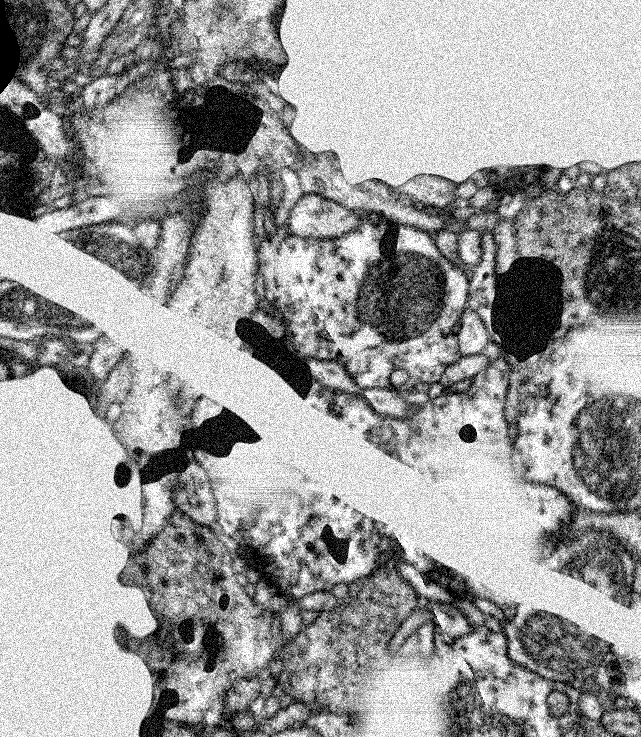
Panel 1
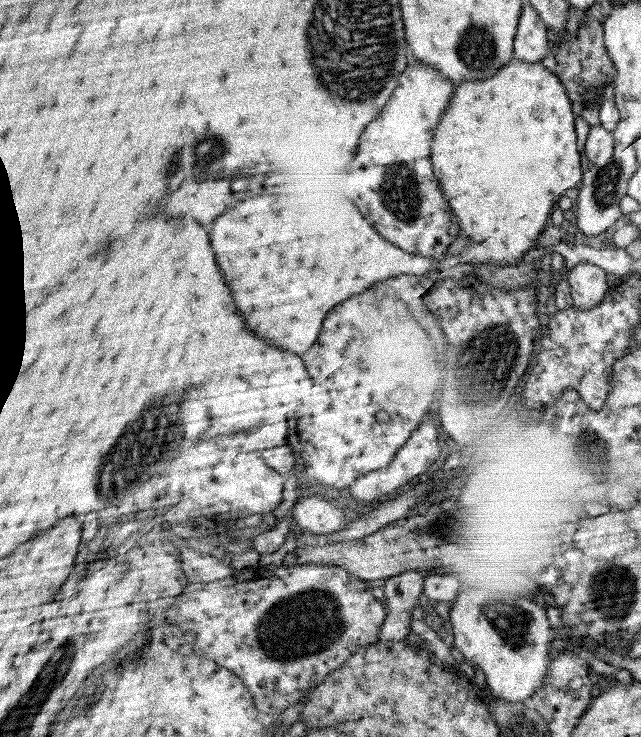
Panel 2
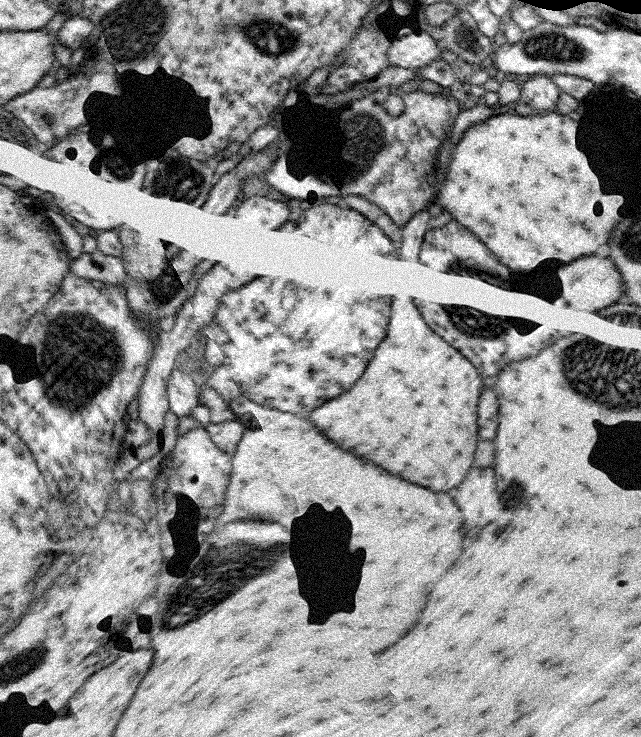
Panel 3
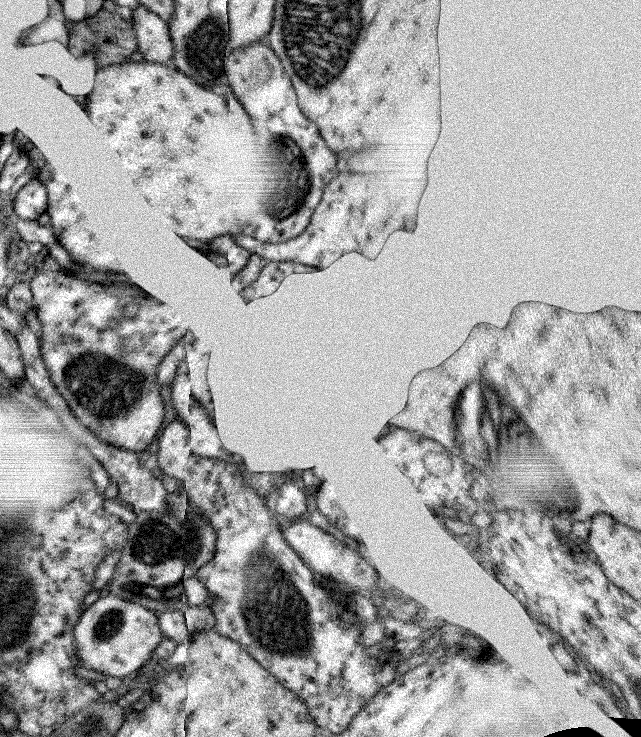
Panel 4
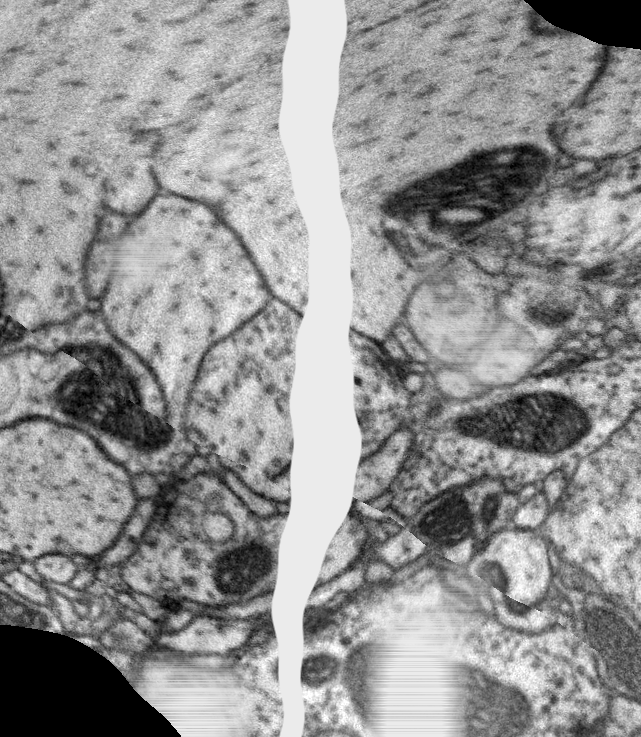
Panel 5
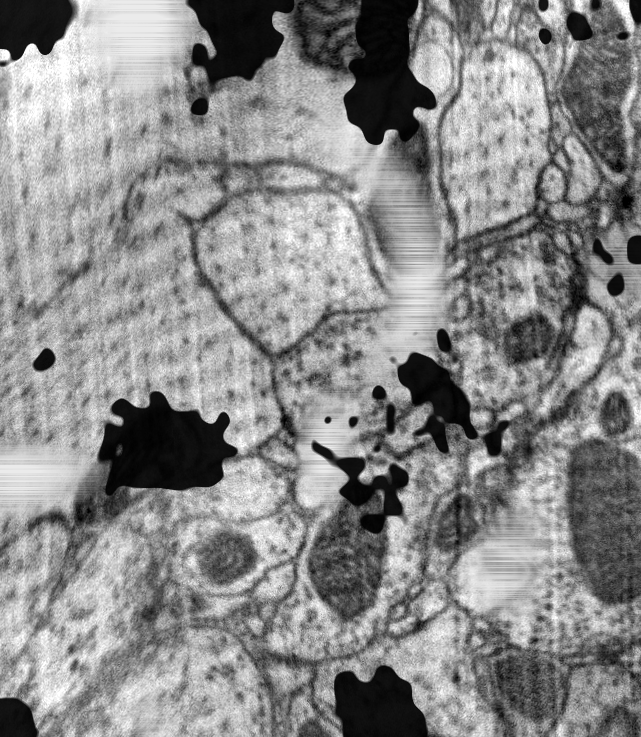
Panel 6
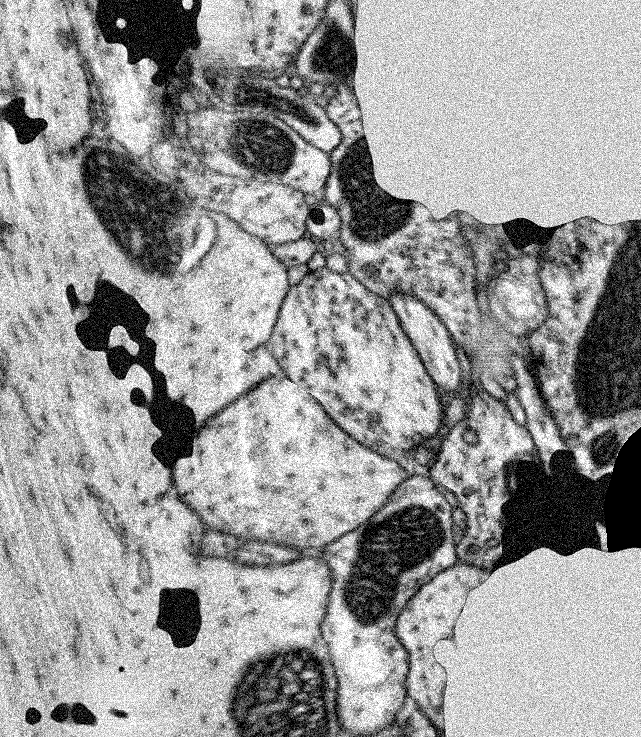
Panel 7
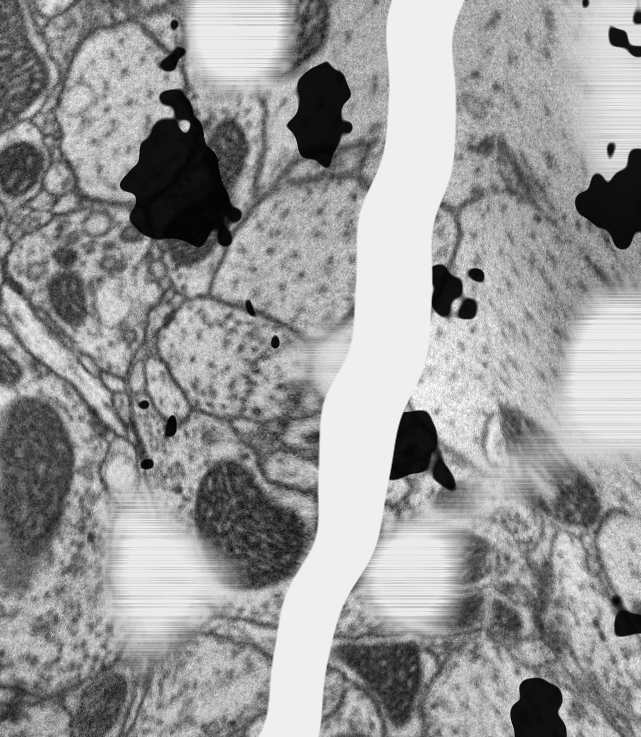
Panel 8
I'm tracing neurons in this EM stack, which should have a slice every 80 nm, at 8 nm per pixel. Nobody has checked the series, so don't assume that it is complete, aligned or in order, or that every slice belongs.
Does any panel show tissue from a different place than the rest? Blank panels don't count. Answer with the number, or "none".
1

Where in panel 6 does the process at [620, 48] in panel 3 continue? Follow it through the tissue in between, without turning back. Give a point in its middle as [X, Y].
[598, 77]

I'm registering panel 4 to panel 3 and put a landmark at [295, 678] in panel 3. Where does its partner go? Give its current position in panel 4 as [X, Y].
[627, 374]

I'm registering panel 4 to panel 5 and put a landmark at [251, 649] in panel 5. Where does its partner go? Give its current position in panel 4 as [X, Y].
[11, 402]

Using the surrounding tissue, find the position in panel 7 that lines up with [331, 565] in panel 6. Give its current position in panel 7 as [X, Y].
[365, 161]

